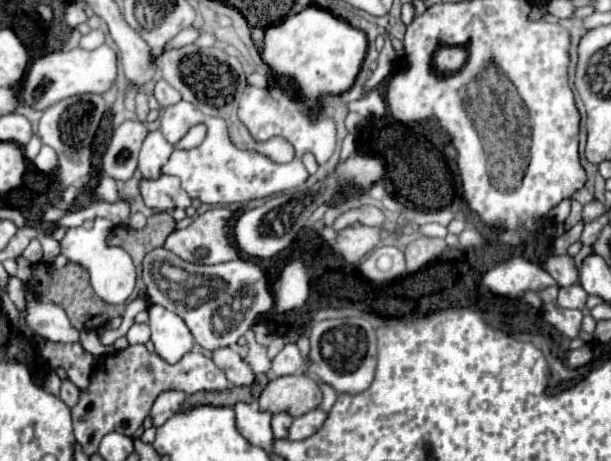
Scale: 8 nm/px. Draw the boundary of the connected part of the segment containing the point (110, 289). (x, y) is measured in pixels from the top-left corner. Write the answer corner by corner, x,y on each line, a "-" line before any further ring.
96,218
94,226
90,230
86,228
68,228
66,236
60,240
60,250
62,254
70,260
76,262
80,266
84,266
90,272
90,282
94,292
108,304
122,304
128,300
128,296
134,290
134,282
136,282
136,270
132,264
132,258
126,250
122,248
114,248
106,244
106,236
112,230
112,222
106,218

